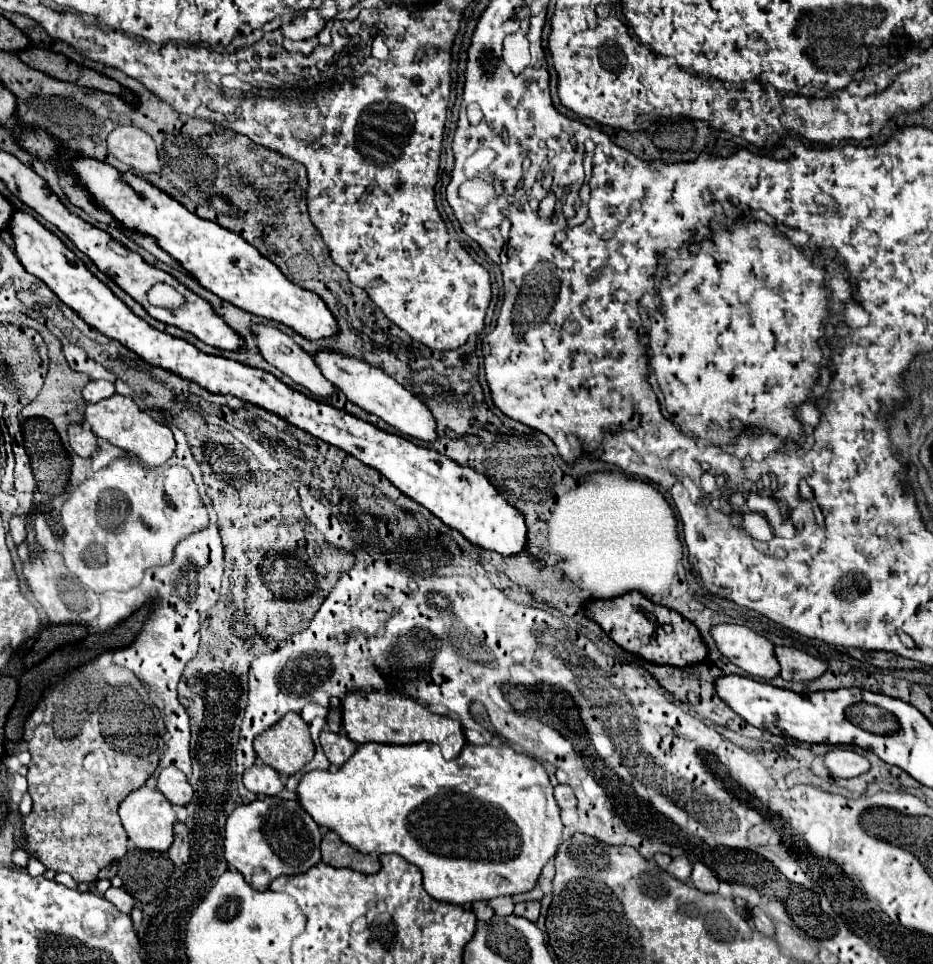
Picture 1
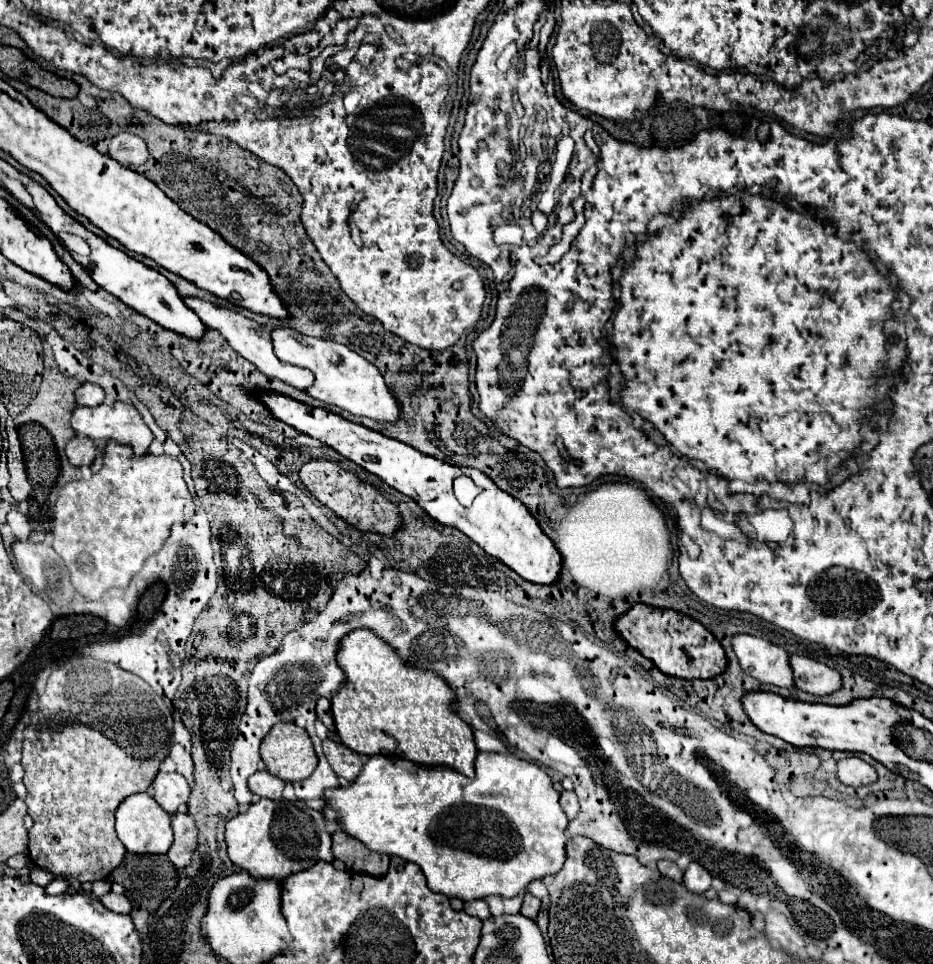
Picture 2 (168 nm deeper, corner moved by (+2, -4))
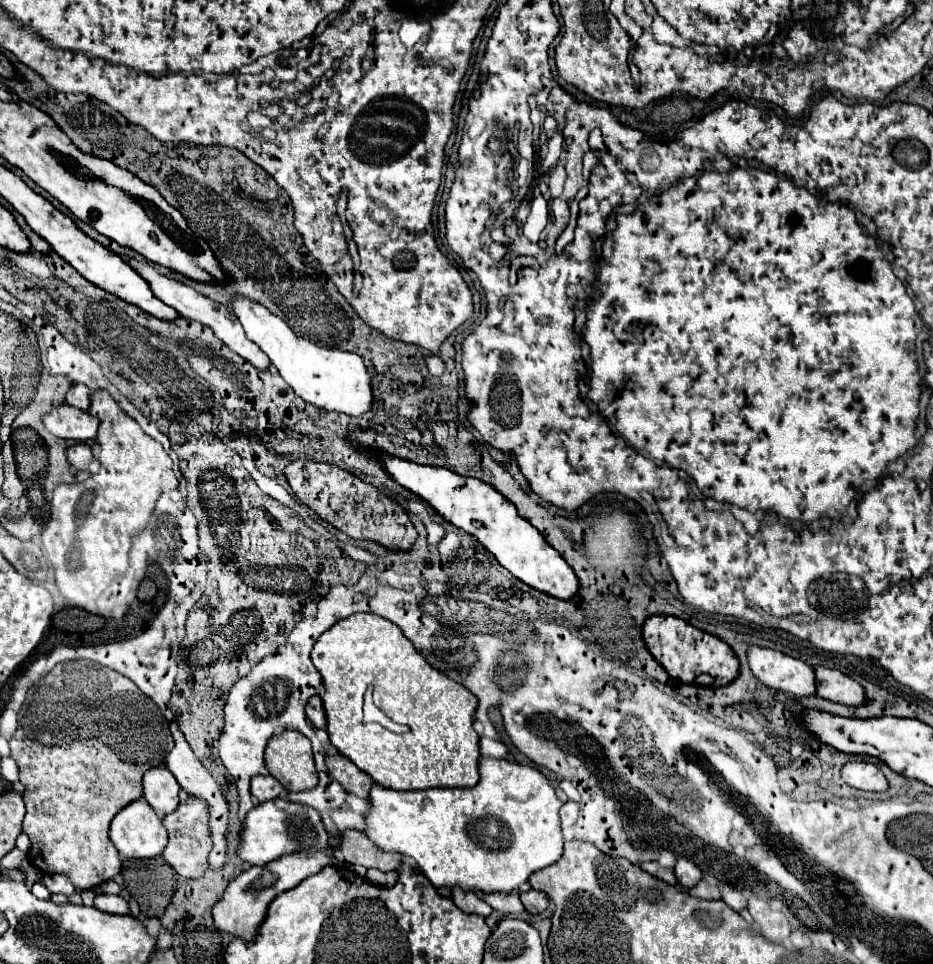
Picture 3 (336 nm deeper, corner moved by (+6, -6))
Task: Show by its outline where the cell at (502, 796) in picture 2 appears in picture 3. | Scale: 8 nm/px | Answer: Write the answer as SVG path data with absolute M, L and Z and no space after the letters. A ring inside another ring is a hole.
M480 758L478 764L478 772L480 772L480 780L474 788L450 788L450 790L442 790L442 788L430 788L430 790L390 790L378 782L372 782L370 794L368 794L368 806L370 810L364 816L364 834L382 850L386 852L398 852L402 856L408 856L416 862L416 866L422 870L422 874L430 880L432 886L442 888L462 888L464 892L506 892L512 894L514 890L518 890L524 882L528 882L530 874L534 874L536 870L542 870L546 866L552 866L554 862L560 860L562 856L562 832L560 832L560 818L558 818L558 810L562 806L562 800L558 800L558 796L554 794L554 788L550 786L550 782L546 780L546 776L542 772L538 772L532 766L522 766L516 762L508 762L508 760L498 760L498 758Z

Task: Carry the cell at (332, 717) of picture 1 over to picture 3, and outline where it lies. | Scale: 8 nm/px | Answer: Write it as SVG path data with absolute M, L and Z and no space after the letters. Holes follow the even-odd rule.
M312 696L310 702L306 704L306 716L310 718L310 722L316 726L316 728L326 728L326 714L324 714L324 708L322 708L322 700L320 696Z

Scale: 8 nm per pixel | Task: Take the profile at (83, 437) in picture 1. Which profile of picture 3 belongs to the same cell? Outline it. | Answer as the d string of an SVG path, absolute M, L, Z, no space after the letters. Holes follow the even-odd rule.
M78 442L78 444L74 444L74 446L68 448L68 462L76 470L86 470L88 464L90 464L90 458L92 458L92 450L84 442Z

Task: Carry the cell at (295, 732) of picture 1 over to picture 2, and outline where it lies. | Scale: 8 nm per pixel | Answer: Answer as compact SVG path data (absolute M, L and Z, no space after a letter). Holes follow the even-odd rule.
M278 722L262 740L260 754L266 770L284 782L310 778L318 764L308 732L294 722Z

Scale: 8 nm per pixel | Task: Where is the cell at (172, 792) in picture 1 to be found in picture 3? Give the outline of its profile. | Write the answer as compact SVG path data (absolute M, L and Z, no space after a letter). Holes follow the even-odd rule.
M152 768L144 774L144 798L158 816L166 816L178 806L180 784L168 768Z

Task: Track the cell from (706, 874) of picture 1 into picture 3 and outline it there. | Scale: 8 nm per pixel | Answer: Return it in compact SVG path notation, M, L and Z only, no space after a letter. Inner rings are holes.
M680 858L680 860L676 862L674 874L676 874L676 878L678 878L678 884L680 884L682 888L686 888L686 890L694 888L694 886L702 880L702 870L700 870L694 862L690 862L690 860L686 860L686 858Z

